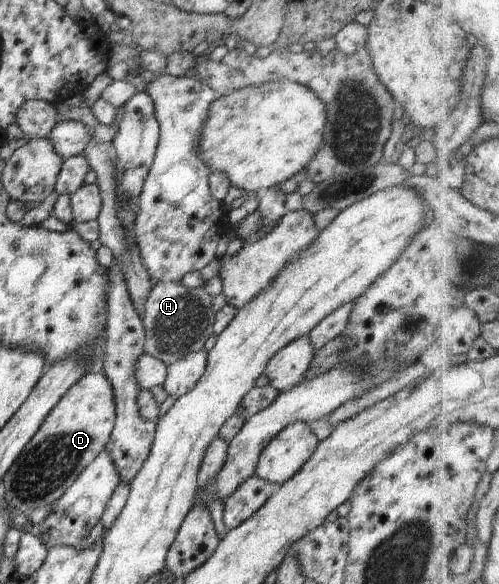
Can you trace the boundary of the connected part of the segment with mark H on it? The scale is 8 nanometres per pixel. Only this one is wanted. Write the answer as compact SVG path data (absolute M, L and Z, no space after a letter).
M160 282L153 286L144 302L144 353L168 367L188 354L203 350L208 338L213 336L215 313L212 301L205 288L187 288L180 282Z

